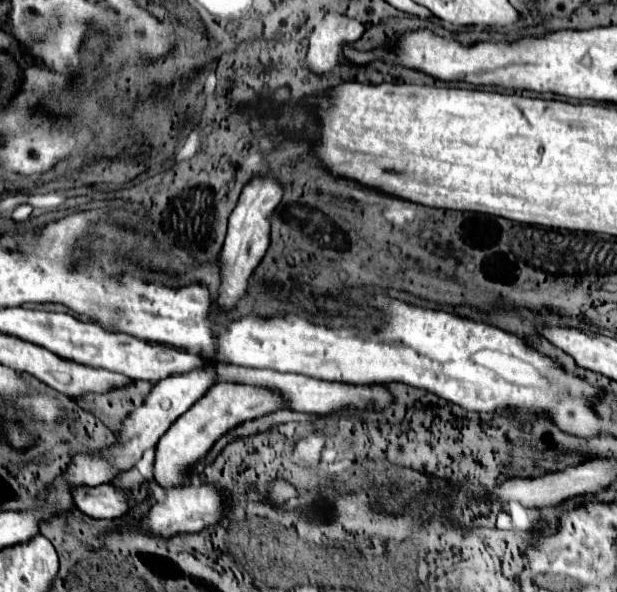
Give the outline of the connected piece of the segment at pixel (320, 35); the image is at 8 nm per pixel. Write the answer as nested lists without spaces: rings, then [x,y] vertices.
[[[327,15],[309,39],[307,67],[315,73],[325,73],[337,65],[341,47],[353,43],[363,33],[359,19],[349,15]]]

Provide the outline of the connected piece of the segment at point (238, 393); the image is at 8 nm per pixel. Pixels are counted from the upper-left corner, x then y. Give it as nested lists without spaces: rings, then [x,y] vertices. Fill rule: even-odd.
[[[215,383],[187,413],[183,413],[169,431],[161,437],[157,443],[157,455],[155,455],[155,481],[171,489],[175,485],[185,485],[191,481],[187,477],[187,469],[197,465],[211,445],[231,431],[231,427],[237,427],[239,423],[263,417],[271,411],[285,409],[287,399],[283,393],[279,393],[273,387],[261,387],[261,385],[247,385],[247,383]]]

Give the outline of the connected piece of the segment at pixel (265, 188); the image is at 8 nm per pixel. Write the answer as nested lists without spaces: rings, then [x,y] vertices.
[[[255,177],[251,183],[243,187],[243,193],[239,197],[239,203],[235,211],[229,217],[229,231],[227,239],[221,251],[221,285],[215,299],[215,305],[227,313],[233,311],[239,303],[239,299],[245,293],[247,279],[251,277],[253,269],[263,259],[267,247],[269,247],[269,215],[275,211],[283,195],[283,187],[275,181],[275,177]]]

